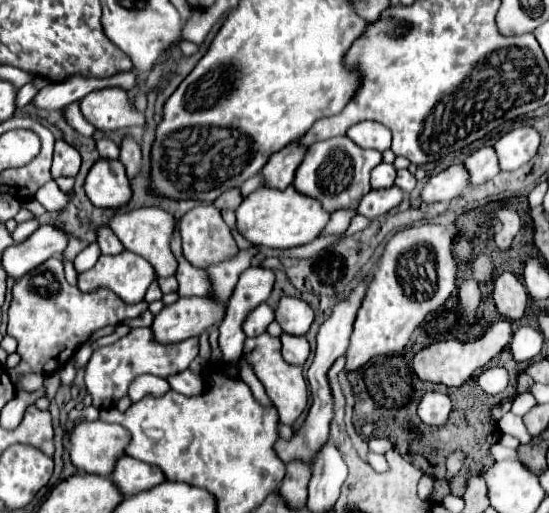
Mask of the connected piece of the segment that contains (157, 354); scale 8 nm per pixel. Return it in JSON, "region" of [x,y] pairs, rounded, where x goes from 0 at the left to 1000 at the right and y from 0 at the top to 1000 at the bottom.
{"region":[[[273,637],[240,641],[230,657],[215,661],[204,673],[179,676],[168,688],[157,712],[157,731],[153,731],[157,762],[168,770],[175,797],[204,797],[222,774],[233,770],[233,754],[248,735],[270,731],[270,727],[288,735],[328,727],[342,719],[342,712],[357,700],[357,692],[361,692],[361,657],[346,657],[317,673],[299,673],[299,669],[288,669],[284,661],[273,661]]]}

